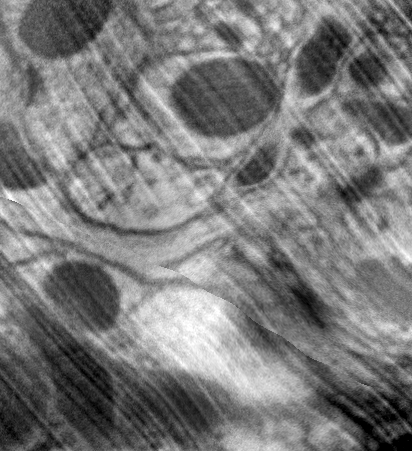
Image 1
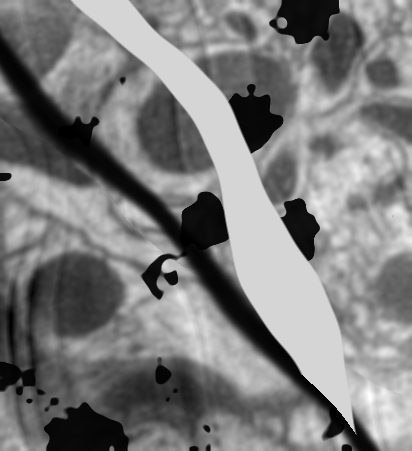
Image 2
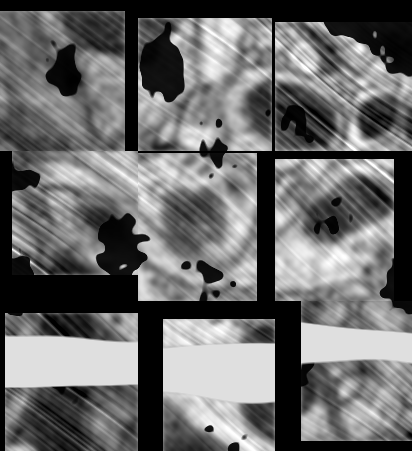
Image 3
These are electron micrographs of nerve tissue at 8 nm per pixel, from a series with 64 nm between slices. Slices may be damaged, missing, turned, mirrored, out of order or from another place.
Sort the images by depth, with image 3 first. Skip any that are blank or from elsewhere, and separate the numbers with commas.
3, 1, 2

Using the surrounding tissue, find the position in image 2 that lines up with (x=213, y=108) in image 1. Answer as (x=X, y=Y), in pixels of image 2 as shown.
(x=179, y=137)

